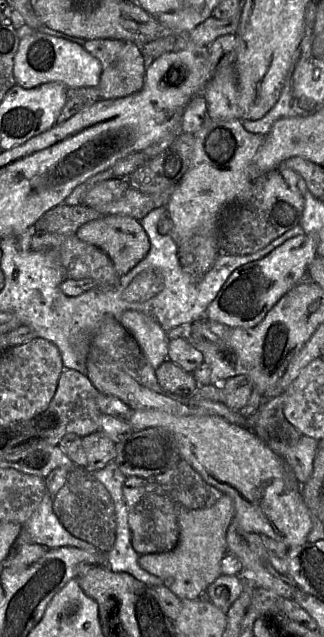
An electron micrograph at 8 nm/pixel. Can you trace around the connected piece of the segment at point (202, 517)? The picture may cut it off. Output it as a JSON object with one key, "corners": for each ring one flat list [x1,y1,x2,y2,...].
{"corners":[[223,495,209,508,181,511,177,545,168,552,139,555,139,565,159,577,180,599,195,600,206,596,208,586,222,575,221,560,228,553,226,532,234,514,234,504,228,495]]}

